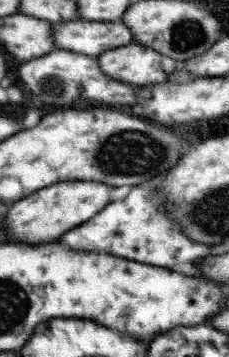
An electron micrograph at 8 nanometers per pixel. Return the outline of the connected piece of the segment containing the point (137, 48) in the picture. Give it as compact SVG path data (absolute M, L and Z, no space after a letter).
M136 43L99 53L96 60L104 75L138 86L166 82L176 63L154 49Z

